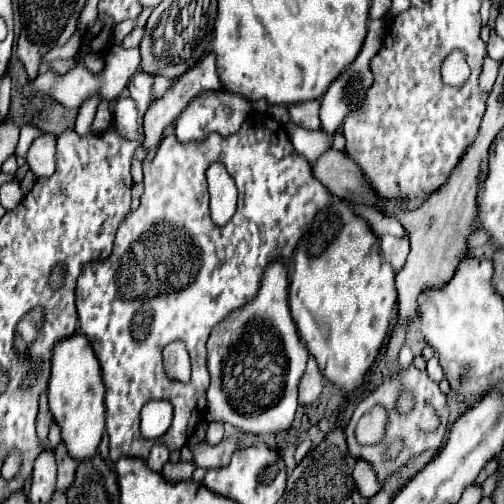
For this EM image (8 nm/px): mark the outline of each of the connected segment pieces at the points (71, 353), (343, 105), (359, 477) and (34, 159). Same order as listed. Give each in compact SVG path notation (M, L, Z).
M75 332L59 340L51 350L51 376L49 376L49 412L61 428L61 438L75 460L85 460L97 454L97 446L105 432L105 386L101 378L99 360L89 340Z
M371 20L371 22L369 22L369 34L367 34L367 38L365 38L365 42L363 42L363 48L361 48L359 56L353 60L351 66L347 66L347 68L341 72L341 76L339 76L339 78L329 86L329 90L325 92L323 102L321 102L321 126L323 126L323 130L325 130L327 134L335 134L337 128L339 128L339 126L343 124L343 120L347 118L347 114L353 112L355 108L359 108L359 106L363 104L365 94L367 94L367 90L369 90L369 86L371 86L371 82L373 82L373 74L371 74L371 70L369 70L369 62L371 62L371 58L373 58L373 56L379 52L379 48L381 48L383 28L385 28L385 22L383 22L383 20Z
M359 462L359 464L355 466L353 476L355 476L355 484L357 484L357 488L359 488L359 492L361 492L363 496L373 498L373 496L381 490L381 482L377 480L377 476L375 476L375 472L371 470L371 464L369 464L369 462Z
M44 133L36 138L27 152L26 161L37 180L49 178L57 168L55 134Z

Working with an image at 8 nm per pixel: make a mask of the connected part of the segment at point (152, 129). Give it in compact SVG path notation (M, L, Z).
M213 54L205 56L197 66L193 66L185 76L177 78L177 82L173 82L173 86L165 92L163 98L157 98L157 102L153 102L153 106L149 106L147 112L145 112L145 118L143 118L143 130L145 130L145 142L143 142L143 148L147 152L153 152L161 140L161 134L163 130L173 124L173 120L183 112L183 108L195 98L199 96L201 92L209 92L209 90L219 90L221 88L221 82L217 78L217 72L215 72L215 58Z

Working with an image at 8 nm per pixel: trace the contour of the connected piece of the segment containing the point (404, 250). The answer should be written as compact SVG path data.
M381 236L381 254L385 260L393 266L395 272L399 272L405 264L405 258L409 254L409 242L407 238L397 238L397 236Z

